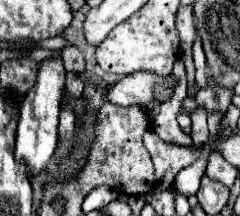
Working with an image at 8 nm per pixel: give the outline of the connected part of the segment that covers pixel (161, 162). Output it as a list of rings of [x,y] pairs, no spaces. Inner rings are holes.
[[[148,132],[148,136],[144,136],[144,144],[148,152],[152,154],[160,188],[170,188],[178,170],[194,164],[202,156],[202,148],[204,148],[204,144],[198,146],[196,150],[190,150],[178,144],[170,144],[170,142],[160,140],[156,132]]]

